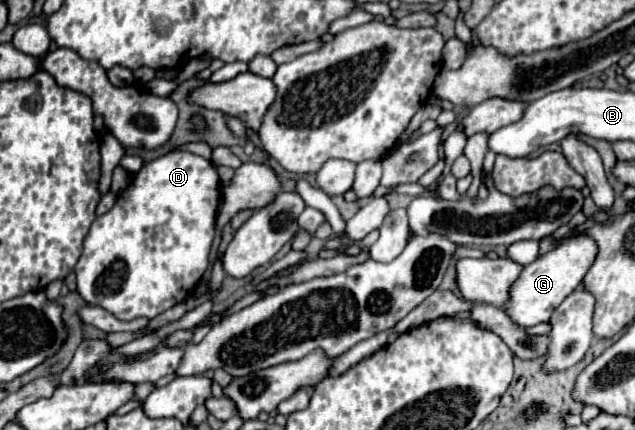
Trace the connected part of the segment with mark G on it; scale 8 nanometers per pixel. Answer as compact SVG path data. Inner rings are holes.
M581 232L571 238L565 238L559 246L555 246L547 254L541 254L535 262L531 262L523 270L521 278L513 284L511 302L505 306L509 318L523 328L547 322L553 310L583 282L587 270L591 268L591 262L595 262L597 250L599 248L595 246L595 240L587 232Z

